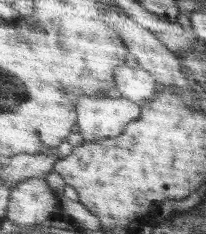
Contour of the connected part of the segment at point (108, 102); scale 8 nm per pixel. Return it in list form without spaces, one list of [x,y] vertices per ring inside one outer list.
[[[81,97],[77,100],[77,131],[84,142],[119,137],[141,112],[141,107],[127,98]]]

